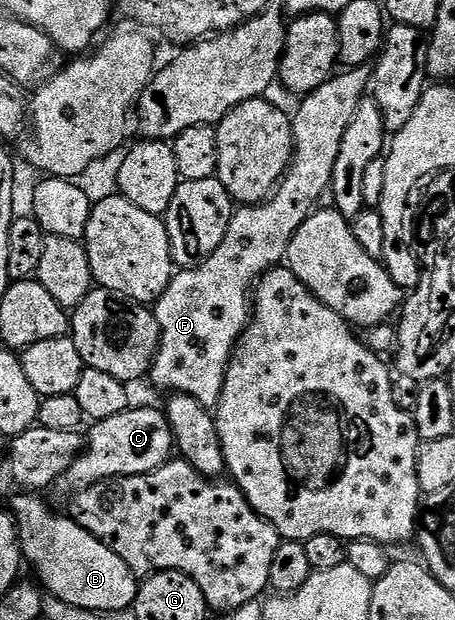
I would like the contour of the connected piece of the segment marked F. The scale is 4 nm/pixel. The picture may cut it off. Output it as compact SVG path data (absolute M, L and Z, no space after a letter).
M360 65L345 73L347 75L342 72L333 75L299 103L292 118L294 155L291 166L271 198L263 204L239 207L233 213L226 237L214 254L196 268L179 269L173 275L170 286L166 286L166 290L156 301L154 311L160 327L160 349L157 350L156 361L152 364L150 380L158 387L165 388L165 393L198 398L198 402L202 402L202 406L210 410L219 404L228 363L232 361L232 353L240 337L244 335L248 321L254 315L254 289L260 277L285 261L289 242L294 234L301 228L302 222L315 211L319 205L318 200L329 191L342 137L371 85L372 70L369 65Z

